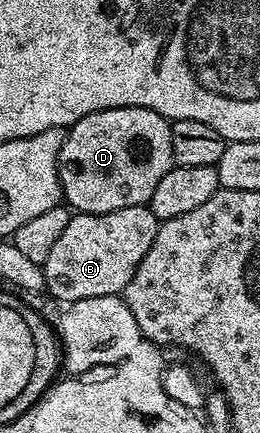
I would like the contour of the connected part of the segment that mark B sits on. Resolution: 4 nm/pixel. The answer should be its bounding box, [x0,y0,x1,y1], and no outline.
[41,204,160,303]

